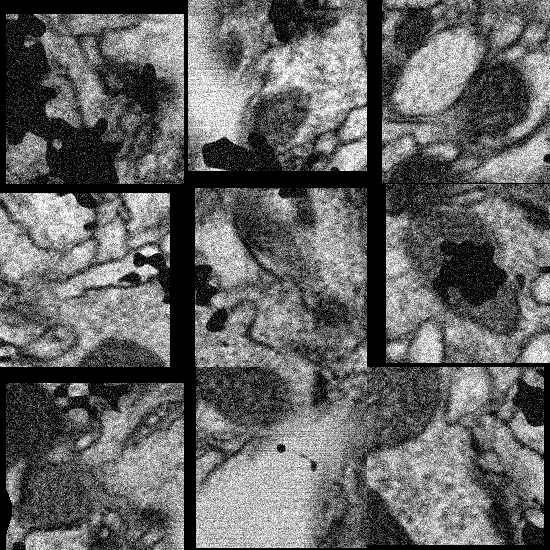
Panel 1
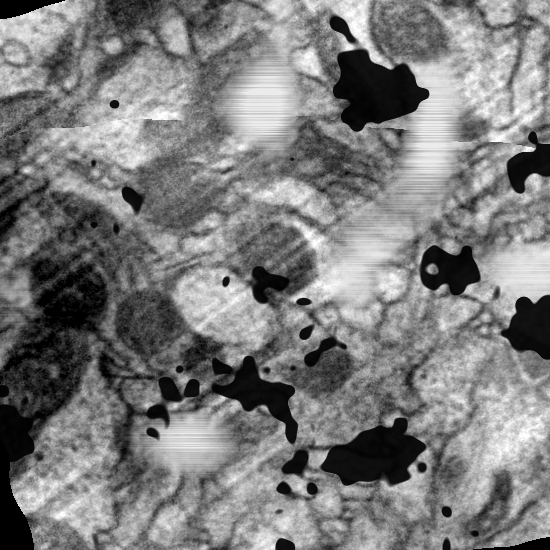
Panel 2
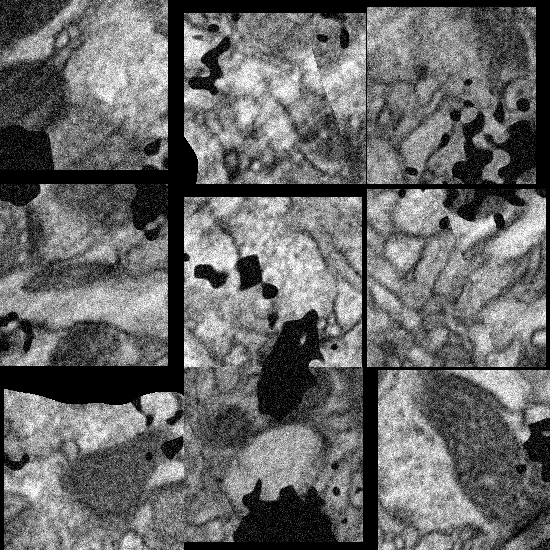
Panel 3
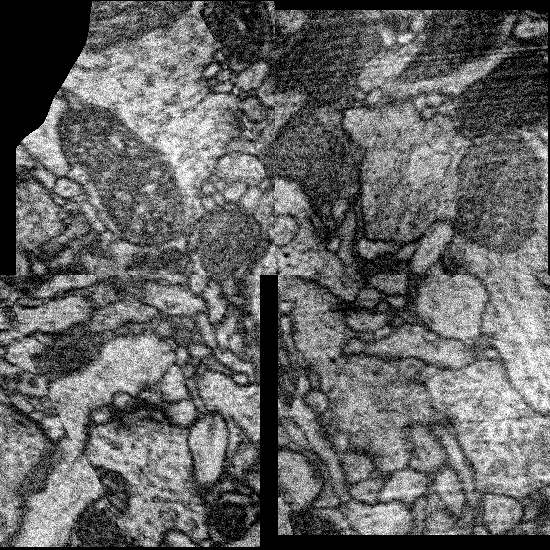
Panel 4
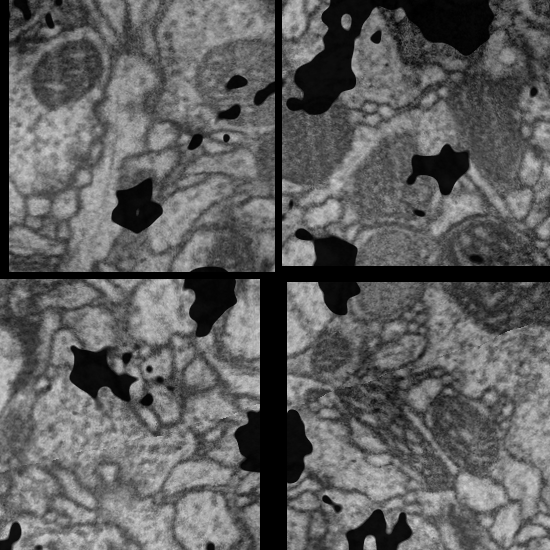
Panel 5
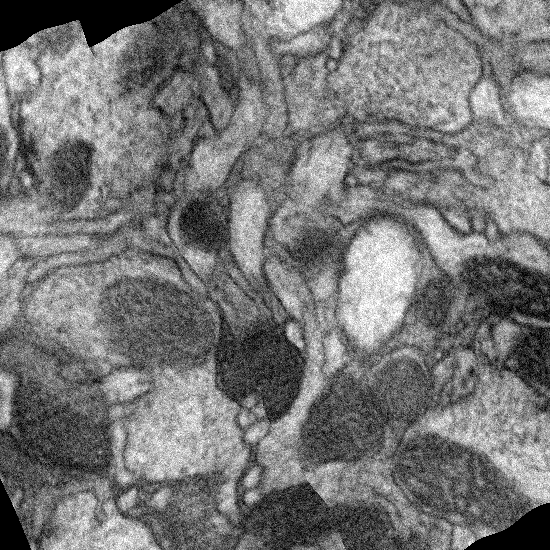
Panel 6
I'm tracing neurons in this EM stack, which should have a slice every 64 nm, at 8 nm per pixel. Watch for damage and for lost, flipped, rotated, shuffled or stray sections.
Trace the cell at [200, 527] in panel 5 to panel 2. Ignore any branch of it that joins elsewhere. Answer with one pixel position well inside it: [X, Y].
[409, 489]

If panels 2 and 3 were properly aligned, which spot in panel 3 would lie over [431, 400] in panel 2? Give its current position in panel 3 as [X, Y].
[279, 245]

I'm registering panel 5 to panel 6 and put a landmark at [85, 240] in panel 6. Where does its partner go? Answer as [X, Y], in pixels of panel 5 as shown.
[139, 67]

